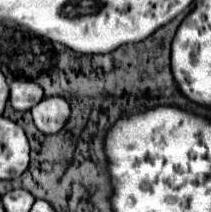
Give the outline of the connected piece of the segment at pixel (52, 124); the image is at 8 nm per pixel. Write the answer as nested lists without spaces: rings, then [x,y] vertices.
[[[62,96],[44,98],[40,104],[36,104],[32,108],[34,124],[44,134],[56,134],[56,108],[60,110],[60,108],[68,108],[68,106],[70,106],[68,100],[64,100]]]

